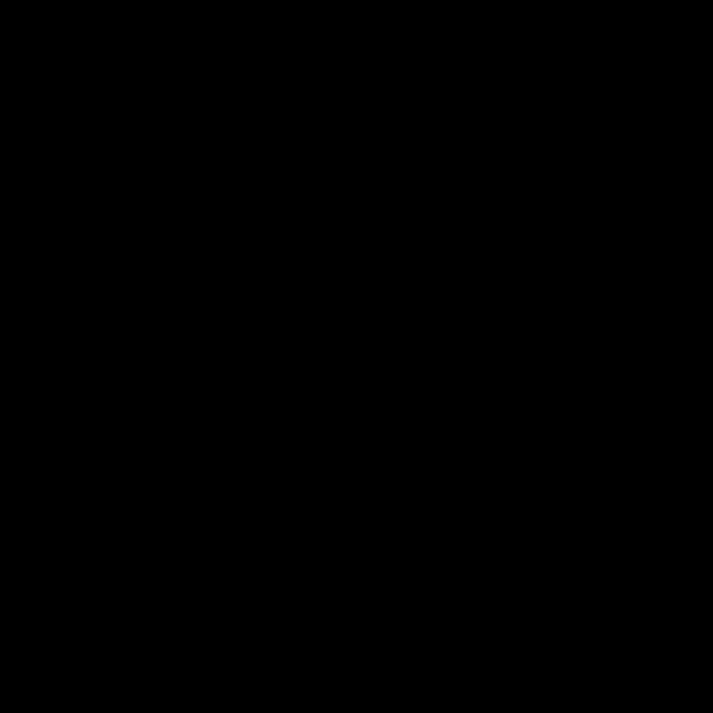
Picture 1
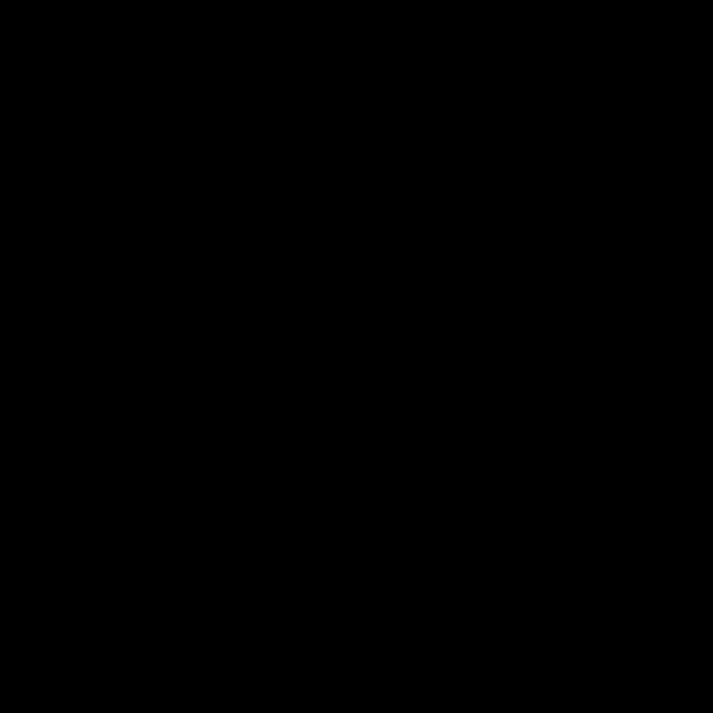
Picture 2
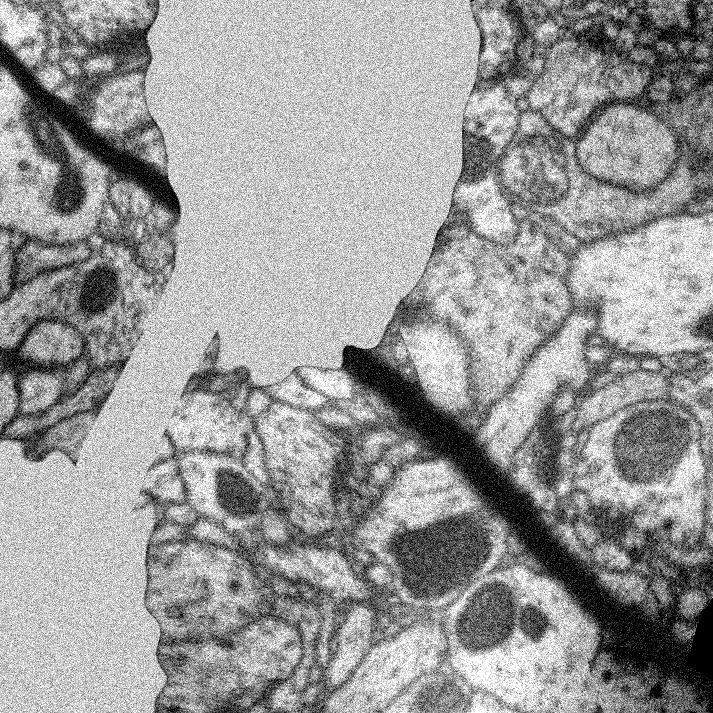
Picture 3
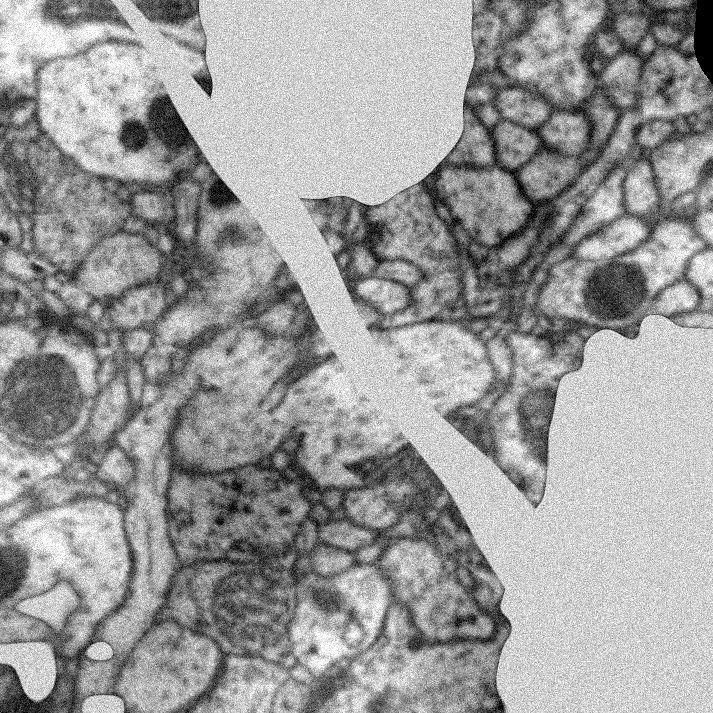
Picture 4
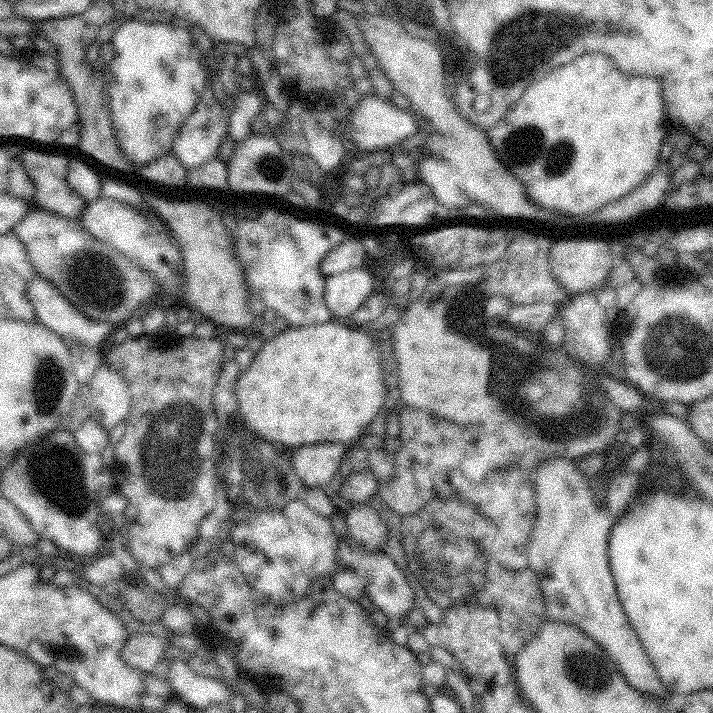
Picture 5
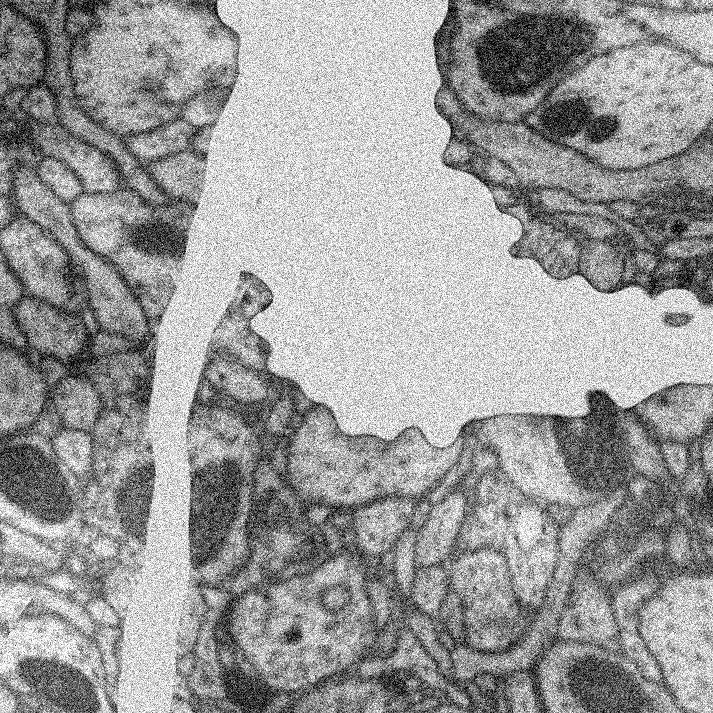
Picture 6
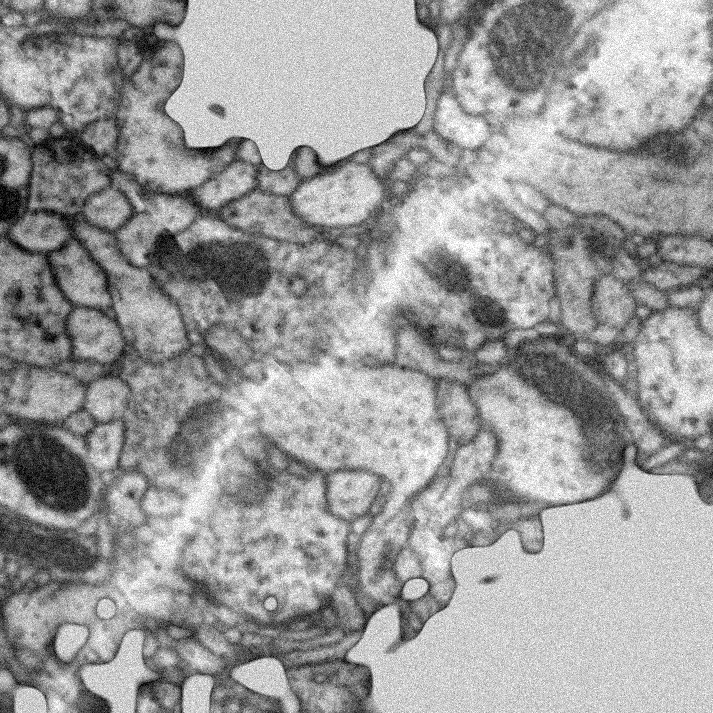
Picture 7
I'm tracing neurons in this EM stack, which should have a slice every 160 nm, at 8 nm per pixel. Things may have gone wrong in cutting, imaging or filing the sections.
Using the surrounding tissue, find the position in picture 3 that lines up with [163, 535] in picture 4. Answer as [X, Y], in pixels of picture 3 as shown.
[584, 284]

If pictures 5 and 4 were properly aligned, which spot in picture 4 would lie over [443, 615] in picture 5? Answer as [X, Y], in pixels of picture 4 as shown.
[267, 660]

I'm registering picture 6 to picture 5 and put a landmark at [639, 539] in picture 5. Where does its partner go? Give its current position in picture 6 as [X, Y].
[640, 577]

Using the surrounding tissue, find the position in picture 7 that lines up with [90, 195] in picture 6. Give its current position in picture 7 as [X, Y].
[121, 215]

